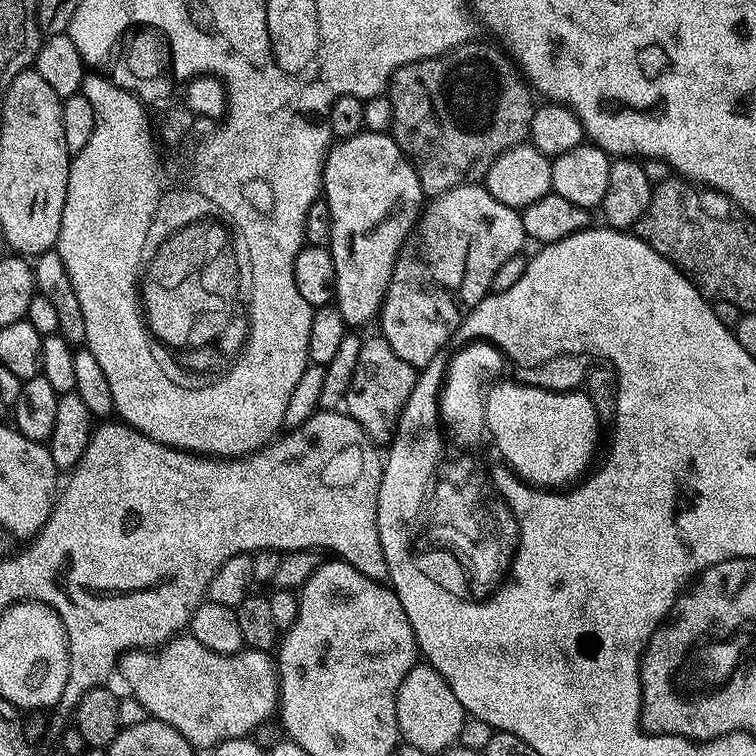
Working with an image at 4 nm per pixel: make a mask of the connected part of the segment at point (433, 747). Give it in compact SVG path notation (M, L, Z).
M427 662L416 663L410 674L402 678L402 686L398 686L396 713L403 743L418 746L418 750L426 750L429 754L442 754L453 747L459 741L466 719L462 702L454 698L454 690L450 690L446 678Z

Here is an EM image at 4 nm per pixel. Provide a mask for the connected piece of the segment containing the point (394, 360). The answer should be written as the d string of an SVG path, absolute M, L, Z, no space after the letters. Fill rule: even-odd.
M373 334L364 340L362 350L358 350L358 366L354 366L354 378L350 378L350 390L346 390L344 395L343 407L346 409L348 416L366 430L366 434L374 442L391 441L392 433L396 431L396 423L400 421L402 410L410 398L418 379L417 369L410 366L410 362L402 362L394 350L390 350L390 342L386 342L384 337L379 334Z

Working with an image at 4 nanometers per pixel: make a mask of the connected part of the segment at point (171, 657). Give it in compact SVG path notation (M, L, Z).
M181 634L170 640L165 646L161 646L155 650L137 650L135 652L127 652L120 657L118 665L118 676L128 683L127 691L134 697L138 698L138 702L142 702L142 706L146 706L149 717L154 720L161 720L170 726L174 726L174 730L178 730L178 734L182 734L182 738L186 738L186 742L192 744L193 749L208 748L215 749L217 744L221 744L223 740L230 738L242 738L243 736L251 737L252 731L262 722L273 719L274 713L278 708L278 699L280 697L278 673L273 657L266 652L254 652L245 650L236 652L233 656L223 656L214 650L206 650L206 646L202 646L202 642L198 642L191 634Z

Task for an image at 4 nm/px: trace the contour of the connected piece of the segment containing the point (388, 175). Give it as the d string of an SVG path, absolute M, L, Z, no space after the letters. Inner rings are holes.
M359 132L345 140L336 140L324 157L322 198L328 203L332 219L330 251L336 275L334 306L349 326L364 324L379 313L392 277L392 267L400 247L404 245L416 221L422 215L426 197L418 182L418 174L404 152L388 132Z

